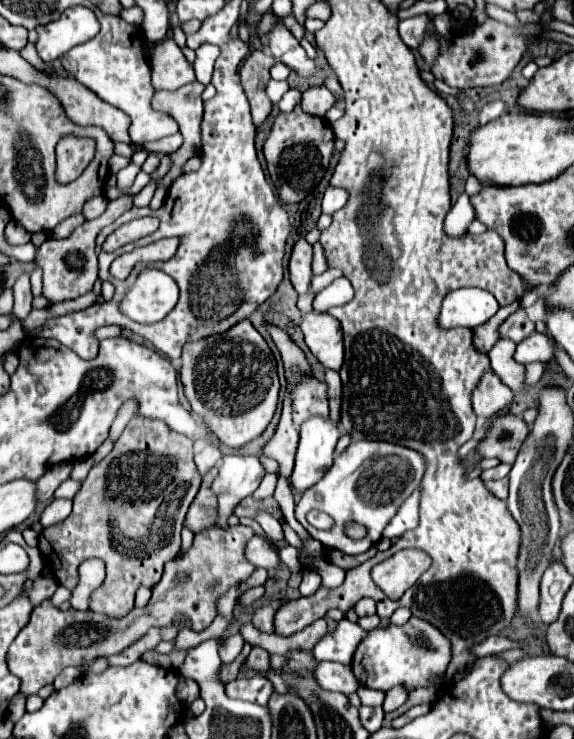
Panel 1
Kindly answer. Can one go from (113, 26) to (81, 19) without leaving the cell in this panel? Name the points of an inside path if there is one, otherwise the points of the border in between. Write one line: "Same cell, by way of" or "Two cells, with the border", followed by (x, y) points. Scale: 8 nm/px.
Two cells, with the border (59, 61), (62, 56), (66, 55), (75, 46), (93, 39), (100, 32), (101, 25), (96, 17), (96, 10)

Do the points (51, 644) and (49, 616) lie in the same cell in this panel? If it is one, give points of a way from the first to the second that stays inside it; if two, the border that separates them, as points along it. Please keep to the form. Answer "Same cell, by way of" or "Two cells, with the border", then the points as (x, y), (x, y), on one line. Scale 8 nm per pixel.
Same cell, by way of (50, 630)

